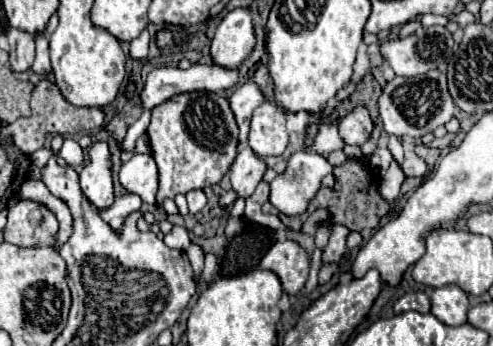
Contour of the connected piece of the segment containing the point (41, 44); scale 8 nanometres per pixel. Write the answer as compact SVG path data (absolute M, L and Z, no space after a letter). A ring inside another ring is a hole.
M39 32L35 36L35 44L37 44L37 56L33 62L33 70L41 76L51 72L51 62L49 62L49 48L47 48L47 34Z

